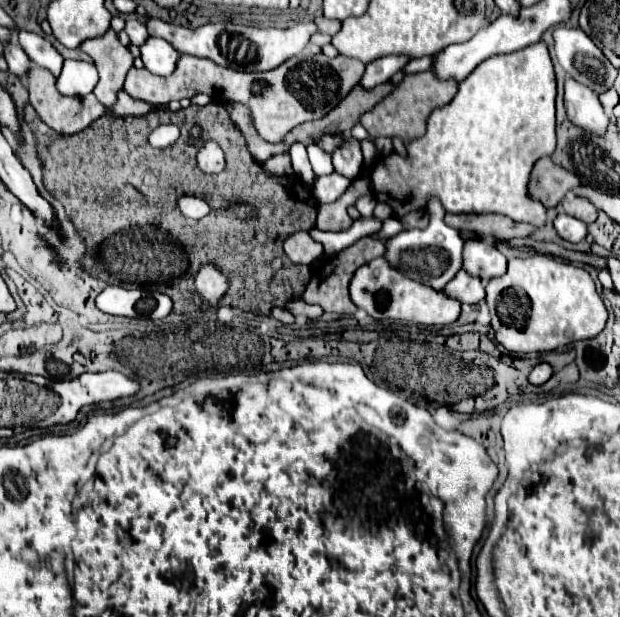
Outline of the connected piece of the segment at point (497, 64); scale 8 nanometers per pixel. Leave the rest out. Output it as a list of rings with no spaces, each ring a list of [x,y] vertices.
[[[544,42],[518,50],[518,54],[502,54],[502,58],[482,62],[482,66],[458,86],[458,94],[446,106],[430,112],[424,136],[406,142],[406,156],[390,152],[376,162],[370,176],[374,198],[390,204],[398,220],[408,212],[426,210],[428,202],[436,198],[450,214],[504,214],[516,222],[542,228],[546,224],[546,208],[530,196],[528,182],[534,164],[542,156],[550,156],[556,148],[554,100],[556,78]]]

